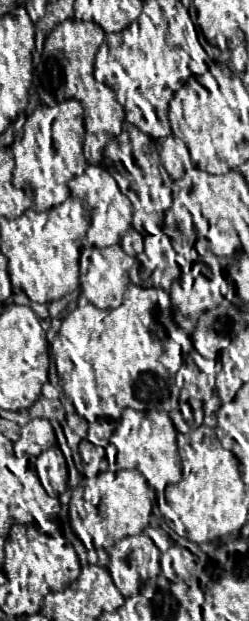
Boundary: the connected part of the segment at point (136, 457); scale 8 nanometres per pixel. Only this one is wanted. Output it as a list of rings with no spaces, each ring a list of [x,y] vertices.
[[[123,410],[123,416],[111,436],[111,444],[117,448],[117,468],[135,468],[139,470],[151,488],[165,490],[169,484],[177,484],[181,480],[181,460],[177,452],[177,430],[162,410]]]

